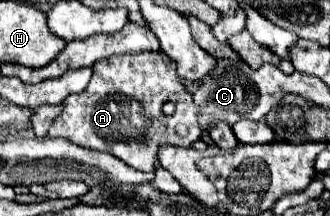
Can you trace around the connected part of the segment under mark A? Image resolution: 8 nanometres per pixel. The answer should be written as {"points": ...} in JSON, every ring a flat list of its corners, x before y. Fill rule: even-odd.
{"points":[[149,52,149,54,135,54,135,56,111,56,107,60,99,60,93,66,93,76,89,86,81,94,73,94,63,100,63,112,53,120,49,128,49,136,63,136,73,140,79,146,93,148,93,150,105,150,125,164,149,172,157,162,157,150,161,144,175,144,189,148,195,140,201,138,201,128,197,124,197,108,193,104,193,98,189,92,185,92,185,86,181,84,177,76,177,64,169,60,163,52],[173,102,175,112,171,116,163,114,163,104]]}

